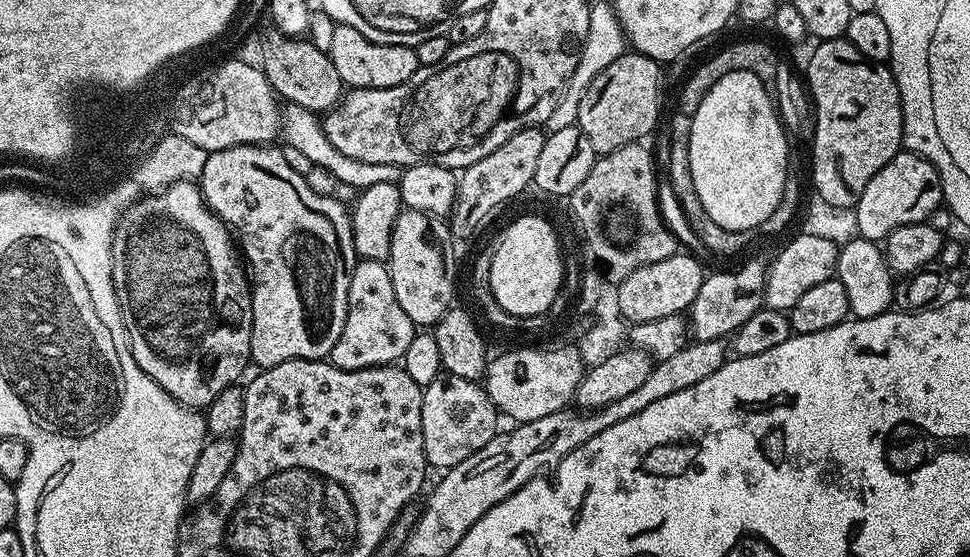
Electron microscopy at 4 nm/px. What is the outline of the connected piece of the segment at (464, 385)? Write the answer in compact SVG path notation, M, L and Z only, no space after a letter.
M447 374L434 378L434 382L430 382L424 388L422 398L422 446L429 465L433 469L447 470L458 466L458 462L466 462L466 458L470 458L478 450L482 450L482 446L486 446L486 442L490 442L496 437L498 431L496 416L498 417L498 409L492 405L491 398L477 381Z

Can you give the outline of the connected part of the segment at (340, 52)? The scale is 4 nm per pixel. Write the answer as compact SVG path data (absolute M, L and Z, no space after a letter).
M336 24L334 38L331 39L327 53L334 62L334 70L338 70L338 78L349 89L402 86L402 82L406 82L410 74L422 67L413 45L379 44L366 38L366 34L358 34L358 30L354 30L354 26L349 24Z

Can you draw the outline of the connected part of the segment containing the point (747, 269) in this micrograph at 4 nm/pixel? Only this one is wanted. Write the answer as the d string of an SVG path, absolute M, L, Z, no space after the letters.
M748 260L741 268L732 268L729 272L709 271L704 277L702 287L698 289L698 298L694 298L686 313L690 332L698 340L724 340L731 337L759 308L764 307L765 261Z

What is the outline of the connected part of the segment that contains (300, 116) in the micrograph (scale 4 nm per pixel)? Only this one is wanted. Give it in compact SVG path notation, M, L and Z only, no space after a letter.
M285 103L282 108L282 140L285 140L300 156L305 156L316 168L329 172L340 184L359 190L374 186L377 182L397 183L402 171L401 165L386 162L358 162L358 158L346 158L342 150L334 150L334 142L326 138L321 117L297 104Z

